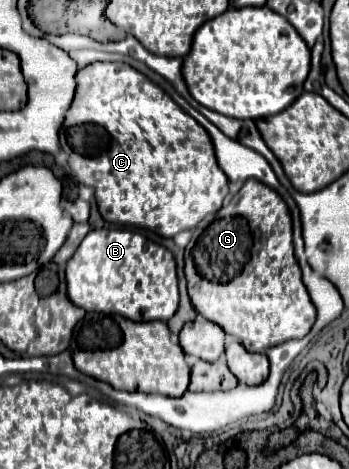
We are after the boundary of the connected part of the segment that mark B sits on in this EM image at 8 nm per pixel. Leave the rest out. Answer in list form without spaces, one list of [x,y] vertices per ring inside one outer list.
[[[90,230],[66,264],[68,298],[88,312],[116,312],[128,320],[170,320],[178,310],[176,262],[164,246],[128,230]]]

